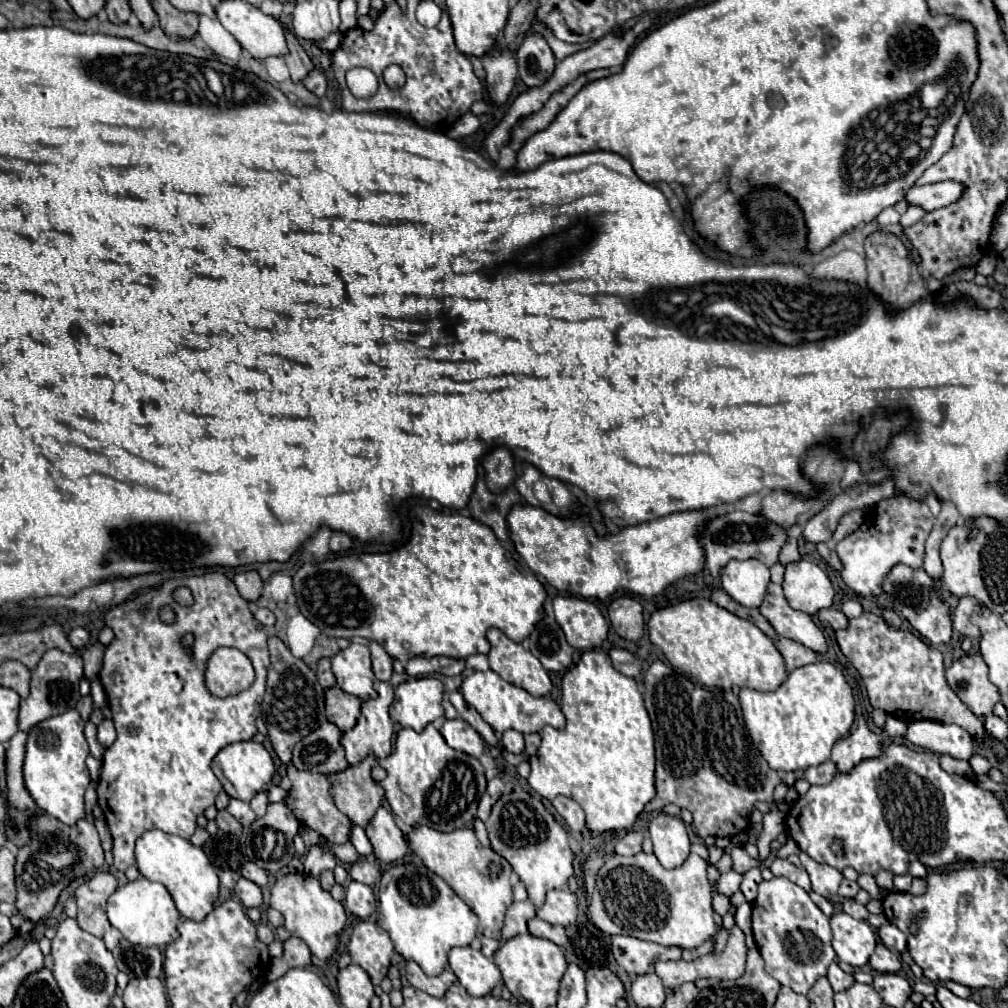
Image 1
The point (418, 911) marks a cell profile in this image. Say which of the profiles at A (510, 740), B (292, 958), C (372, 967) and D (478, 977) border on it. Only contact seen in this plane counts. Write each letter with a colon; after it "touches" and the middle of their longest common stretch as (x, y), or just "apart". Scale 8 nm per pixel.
A: apart
B: apart
C: touches (387, 934)
D: touches (452, 948)

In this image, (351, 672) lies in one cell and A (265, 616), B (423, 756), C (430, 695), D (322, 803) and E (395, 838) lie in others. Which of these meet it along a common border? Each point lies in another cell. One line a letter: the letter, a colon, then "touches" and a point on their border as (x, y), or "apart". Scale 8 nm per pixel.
A: apart
B: apart
C: apart
D: apart
E: apart

